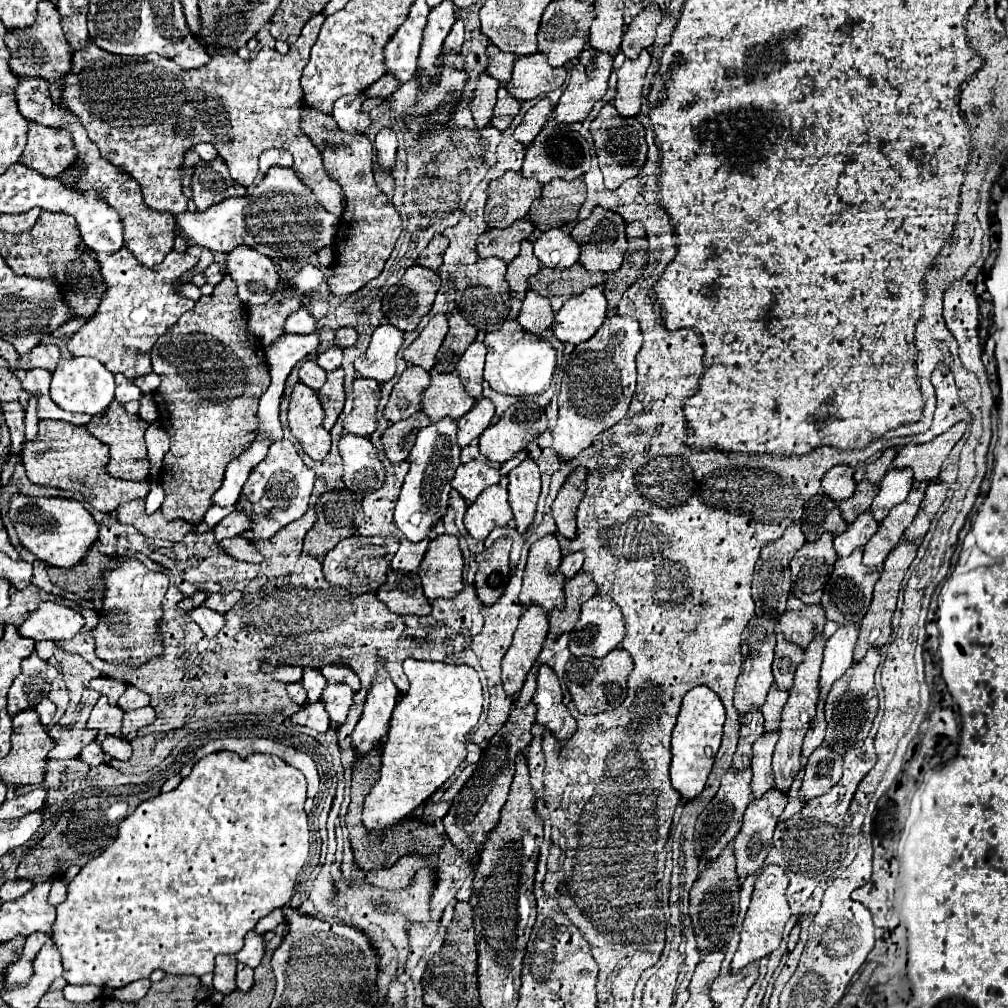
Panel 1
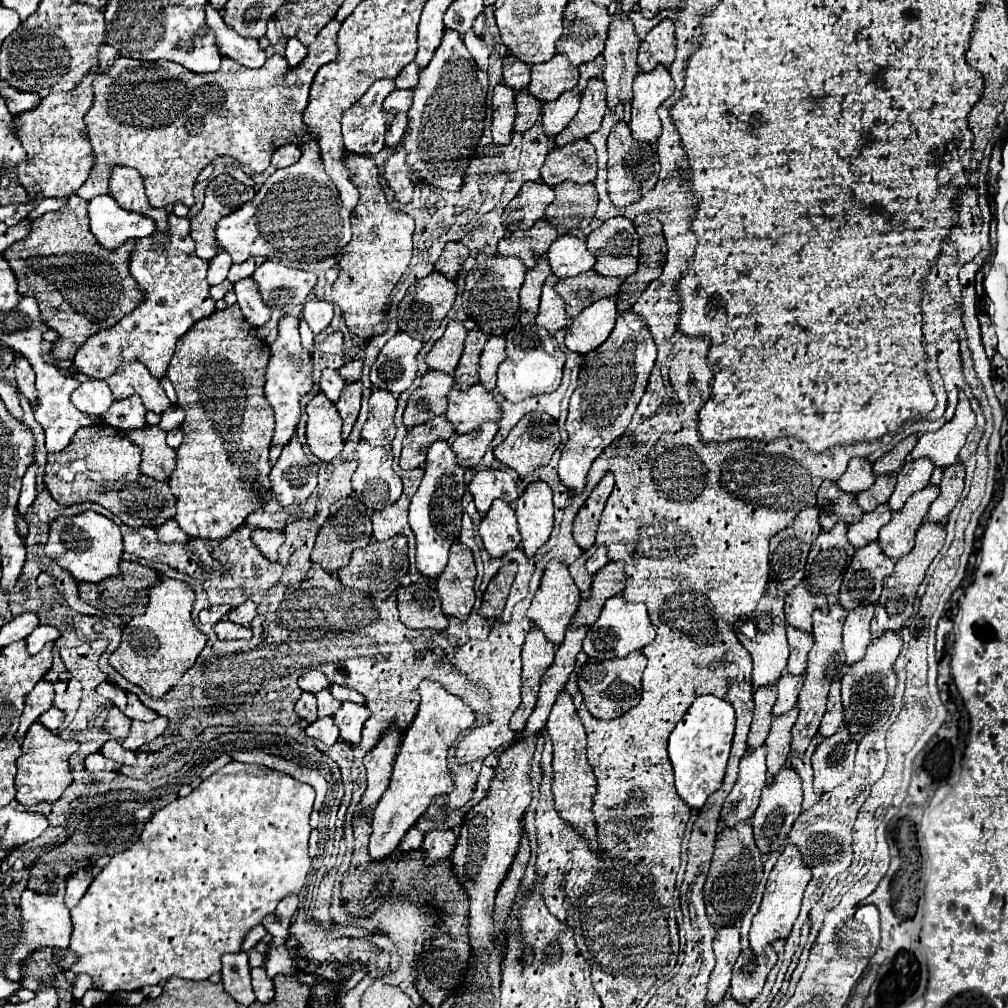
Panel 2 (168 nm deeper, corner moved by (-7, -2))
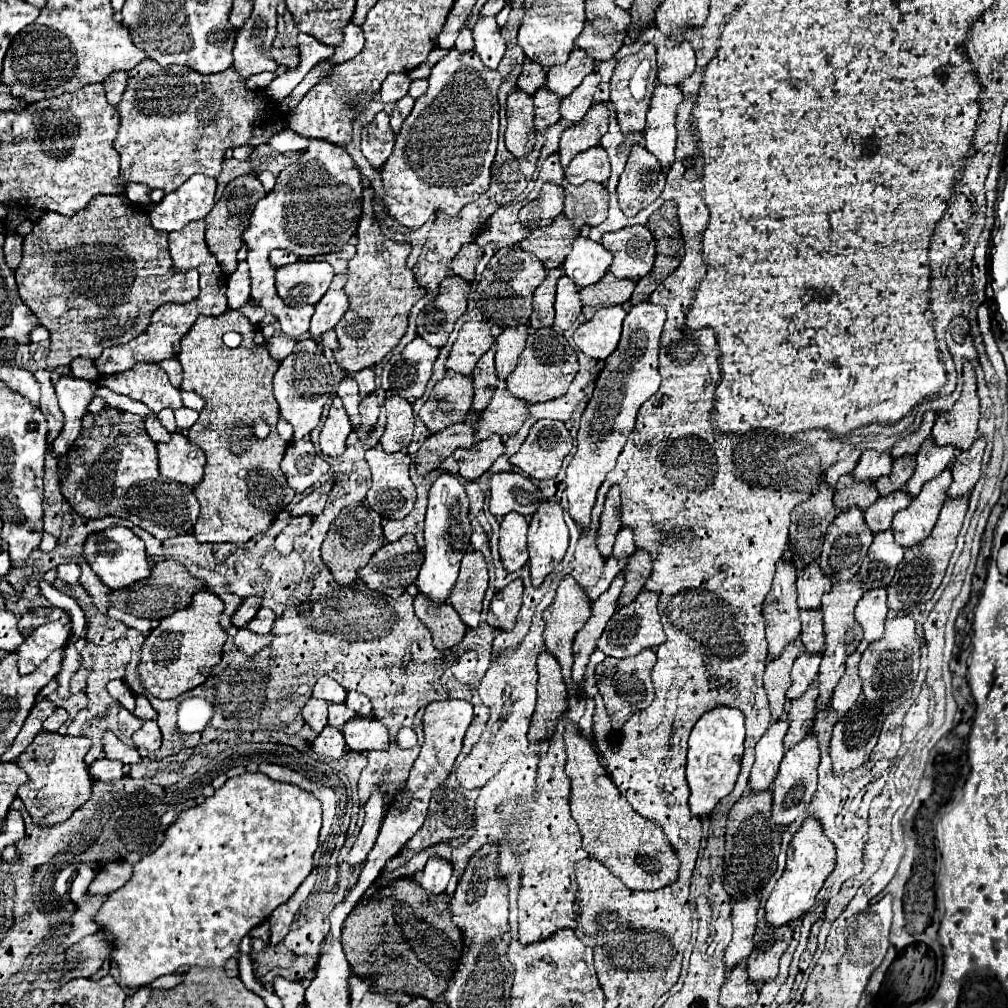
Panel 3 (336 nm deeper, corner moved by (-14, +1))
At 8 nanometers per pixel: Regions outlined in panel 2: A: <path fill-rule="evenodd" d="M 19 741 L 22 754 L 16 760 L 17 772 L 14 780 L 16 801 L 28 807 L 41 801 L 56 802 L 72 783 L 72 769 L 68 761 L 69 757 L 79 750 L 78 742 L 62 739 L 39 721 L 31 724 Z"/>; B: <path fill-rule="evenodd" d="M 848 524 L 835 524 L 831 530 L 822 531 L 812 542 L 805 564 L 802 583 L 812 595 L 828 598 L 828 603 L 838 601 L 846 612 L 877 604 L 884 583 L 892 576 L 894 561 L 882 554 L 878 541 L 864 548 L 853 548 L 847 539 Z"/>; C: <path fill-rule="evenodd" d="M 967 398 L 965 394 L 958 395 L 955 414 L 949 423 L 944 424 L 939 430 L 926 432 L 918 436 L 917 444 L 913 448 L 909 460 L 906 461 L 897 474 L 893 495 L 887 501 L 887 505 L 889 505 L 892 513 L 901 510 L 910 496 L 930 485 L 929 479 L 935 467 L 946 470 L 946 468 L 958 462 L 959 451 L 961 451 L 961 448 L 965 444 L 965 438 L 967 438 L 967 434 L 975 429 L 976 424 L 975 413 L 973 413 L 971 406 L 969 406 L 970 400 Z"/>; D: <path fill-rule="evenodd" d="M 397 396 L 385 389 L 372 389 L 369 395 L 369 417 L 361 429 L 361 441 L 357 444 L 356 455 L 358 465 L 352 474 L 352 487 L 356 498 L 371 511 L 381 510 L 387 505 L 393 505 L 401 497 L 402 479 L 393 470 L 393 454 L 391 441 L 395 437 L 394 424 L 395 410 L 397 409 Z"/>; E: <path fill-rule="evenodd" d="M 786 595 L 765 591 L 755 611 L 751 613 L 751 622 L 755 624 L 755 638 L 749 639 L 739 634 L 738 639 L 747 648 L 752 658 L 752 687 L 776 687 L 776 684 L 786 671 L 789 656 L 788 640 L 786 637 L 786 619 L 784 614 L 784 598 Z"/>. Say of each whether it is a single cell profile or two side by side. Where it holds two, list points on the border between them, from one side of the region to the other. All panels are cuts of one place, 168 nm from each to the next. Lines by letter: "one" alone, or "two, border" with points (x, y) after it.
A: one
B: two, border (856, 549), (844, 569), (837, 592), (838, 600)
C: two, border (910, 458), (926, 457), (936, 466)
D: two, border (361, 439), (364, 439), (373, 446), (382, 445), (389, 447)
E: one

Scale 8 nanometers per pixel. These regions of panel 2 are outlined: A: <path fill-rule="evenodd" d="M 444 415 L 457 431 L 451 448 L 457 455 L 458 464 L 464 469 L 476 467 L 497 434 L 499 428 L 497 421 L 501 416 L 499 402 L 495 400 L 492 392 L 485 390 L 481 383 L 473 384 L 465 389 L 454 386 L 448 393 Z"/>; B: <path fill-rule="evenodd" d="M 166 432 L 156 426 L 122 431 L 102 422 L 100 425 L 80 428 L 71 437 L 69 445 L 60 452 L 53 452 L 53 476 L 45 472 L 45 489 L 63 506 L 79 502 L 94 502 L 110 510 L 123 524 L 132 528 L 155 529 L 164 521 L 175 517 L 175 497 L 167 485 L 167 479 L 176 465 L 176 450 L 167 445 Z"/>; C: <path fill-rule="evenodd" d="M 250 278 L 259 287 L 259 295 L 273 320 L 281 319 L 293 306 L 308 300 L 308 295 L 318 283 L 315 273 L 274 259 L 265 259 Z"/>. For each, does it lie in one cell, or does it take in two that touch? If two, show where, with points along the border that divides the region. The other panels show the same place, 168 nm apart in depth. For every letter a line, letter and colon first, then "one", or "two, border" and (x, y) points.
A: two, border (496, 422), (494, 420), (484, 421), (474, 430), (460, 433), (457, 436)
B: two, border (124, 431), (123, 434), (140, 451), (138, 470), (144, 475), (166, 481)
C: one

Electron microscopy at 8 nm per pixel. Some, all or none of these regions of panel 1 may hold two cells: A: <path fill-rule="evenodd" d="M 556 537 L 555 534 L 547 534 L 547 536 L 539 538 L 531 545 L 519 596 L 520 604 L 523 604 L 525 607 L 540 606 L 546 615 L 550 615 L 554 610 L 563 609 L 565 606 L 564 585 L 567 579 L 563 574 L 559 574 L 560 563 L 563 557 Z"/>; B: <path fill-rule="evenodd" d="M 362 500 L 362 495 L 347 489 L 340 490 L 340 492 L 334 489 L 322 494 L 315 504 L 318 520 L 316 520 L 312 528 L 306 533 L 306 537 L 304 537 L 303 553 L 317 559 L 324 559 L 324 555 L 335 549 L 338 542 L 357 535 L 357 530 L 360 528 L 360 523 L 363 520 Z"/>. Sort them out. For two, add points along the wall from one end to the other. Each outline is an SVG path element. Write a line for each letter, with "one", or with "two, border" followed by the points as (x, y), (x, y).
A: one
B: one

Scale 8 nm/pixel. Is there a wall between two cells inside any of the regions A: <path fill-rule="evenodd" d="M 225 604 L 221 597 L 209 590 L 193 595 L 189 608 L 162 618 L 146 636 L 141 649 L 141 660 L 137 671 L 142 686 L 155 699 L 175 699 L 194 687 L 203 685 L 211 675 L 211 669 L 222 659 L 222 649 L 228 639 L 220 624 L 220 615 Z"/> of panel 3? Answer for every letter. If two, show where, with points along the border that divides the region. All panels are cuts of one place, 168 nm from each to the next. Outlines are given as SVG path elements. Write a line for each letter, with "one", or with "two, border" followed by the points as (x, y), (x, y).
A: one

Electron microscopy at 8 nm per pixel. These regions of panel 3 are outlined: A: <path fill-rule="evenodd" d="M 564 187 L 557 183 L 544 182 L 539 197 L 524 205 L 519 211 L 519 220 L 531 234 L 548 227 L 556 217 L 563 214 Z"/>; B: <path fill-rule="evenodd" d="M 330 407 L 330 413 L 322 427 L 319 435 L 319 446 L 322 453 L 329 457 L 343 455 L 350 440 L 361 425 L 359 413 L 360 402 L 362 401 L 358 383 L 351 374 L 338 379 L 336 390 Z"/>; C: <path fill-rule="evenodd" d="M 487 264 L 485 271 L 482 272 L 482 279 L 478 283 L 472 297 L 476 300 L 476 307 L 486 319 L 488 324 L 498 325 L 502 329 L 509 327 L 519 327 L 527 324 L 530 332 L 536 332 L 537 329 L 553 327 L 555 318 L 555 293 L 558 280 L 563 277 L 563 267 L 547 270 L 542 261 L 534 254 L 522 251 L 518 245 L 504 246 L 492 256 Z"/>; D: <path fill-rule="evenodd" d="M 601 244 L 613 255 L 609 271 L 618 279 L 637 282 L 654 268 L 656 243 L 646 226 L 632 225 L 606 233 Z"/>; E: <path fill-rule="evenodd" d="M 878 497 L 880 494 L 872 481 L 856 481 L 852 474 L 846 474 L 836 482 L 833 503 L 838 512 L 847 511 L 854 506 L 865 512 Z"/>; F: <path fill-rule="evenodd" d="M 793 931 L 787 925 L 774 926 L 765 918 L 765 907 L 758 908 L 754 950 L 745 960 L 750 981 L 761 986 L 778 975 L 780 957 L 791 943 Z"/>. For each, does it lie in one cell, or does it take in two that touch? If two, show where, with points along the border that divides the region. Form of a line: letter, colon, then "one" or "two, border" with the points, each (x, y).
A: one
B: two, border (336, 396), (341, 400), (348, 415), (352, 434)
C: two, border (547, 270), (545, 279), (533, 291), (532, 311), (528, 324)
D: one
E: one
F: one

